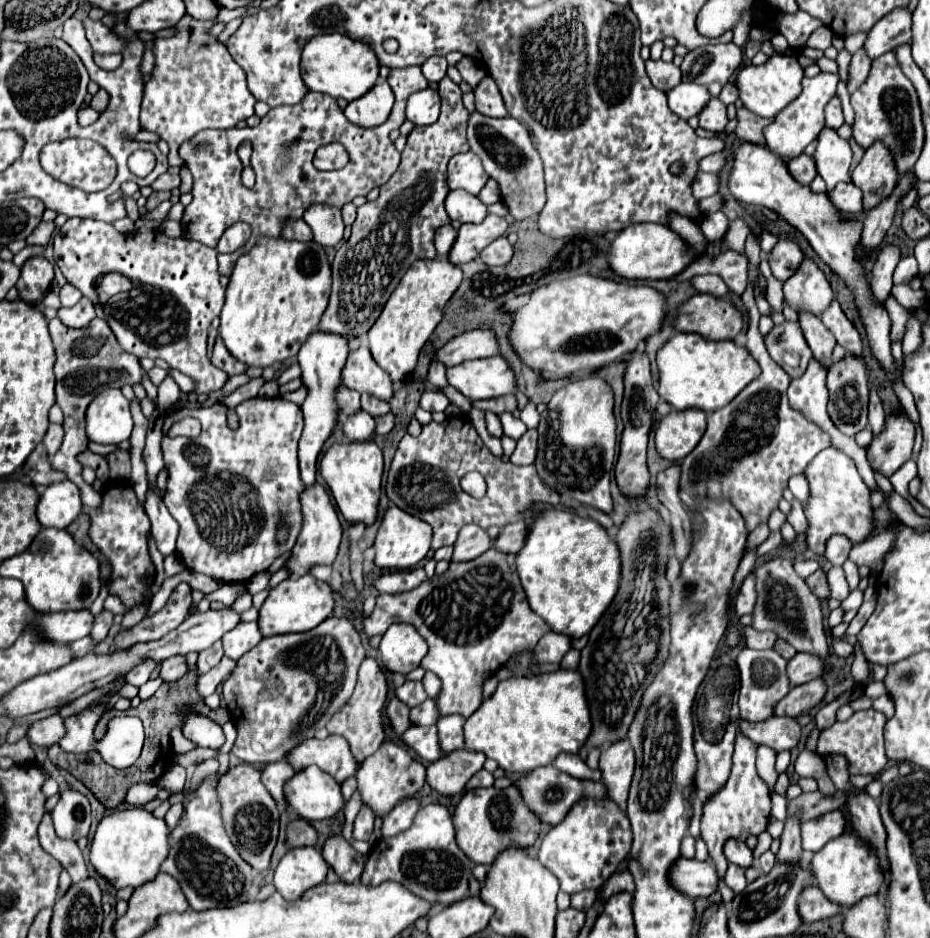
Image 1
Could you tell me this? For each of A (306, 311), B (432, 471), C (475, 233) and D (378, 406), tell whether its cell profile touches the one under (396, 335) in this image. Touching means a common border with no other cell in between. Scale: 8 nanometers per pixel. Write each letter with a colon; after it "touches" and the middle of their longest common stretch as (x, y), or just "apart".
A: apart
B: apart
C: touches (452, 262)
D: apart

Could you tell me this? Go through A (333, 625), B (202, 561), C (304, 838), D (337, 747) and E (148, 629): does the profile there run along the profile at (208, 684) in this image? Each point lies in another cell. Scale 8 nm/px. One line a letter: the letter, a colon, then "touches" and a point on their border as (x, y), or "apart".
A: touches (229, 675)
B: apart
C: apart
D: apart
E: apart

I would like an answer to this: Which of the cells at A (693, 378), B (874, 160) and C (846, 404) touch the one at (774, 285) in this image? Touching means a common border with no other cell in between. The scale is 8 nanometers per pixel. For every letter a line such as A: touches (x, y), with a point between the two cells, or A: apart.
A: apart
B: apart
C: apart

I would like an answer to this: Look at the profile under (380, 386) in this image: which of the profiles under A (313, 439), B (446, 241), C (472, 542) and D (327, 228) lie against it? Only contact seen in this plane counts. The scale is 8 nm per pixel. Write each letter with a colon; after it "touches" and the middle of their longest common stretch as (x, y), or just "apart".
A: touches (342, 368)
B: apart
C: apart
D: apart

